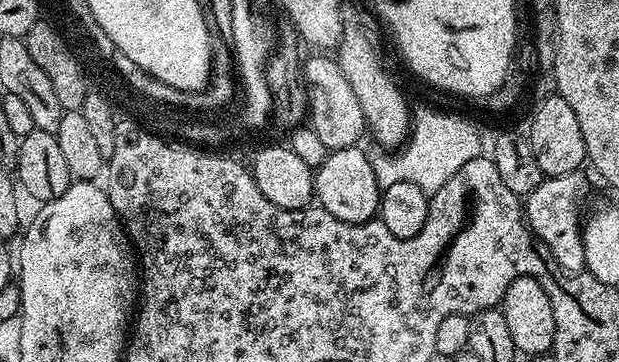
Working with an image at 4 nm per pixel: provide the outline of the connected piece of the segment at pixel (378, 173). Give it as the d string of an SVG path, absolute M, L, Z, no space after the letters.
M418 111L413 115L411 130L406 143L394 153L377 153L371 155L373 173L377 177L380 188L398 182L413 182L423 191L433 193L465 165L465 161L480 158L479 135L475 127L467 119L459 115L446 115L443 111Z

